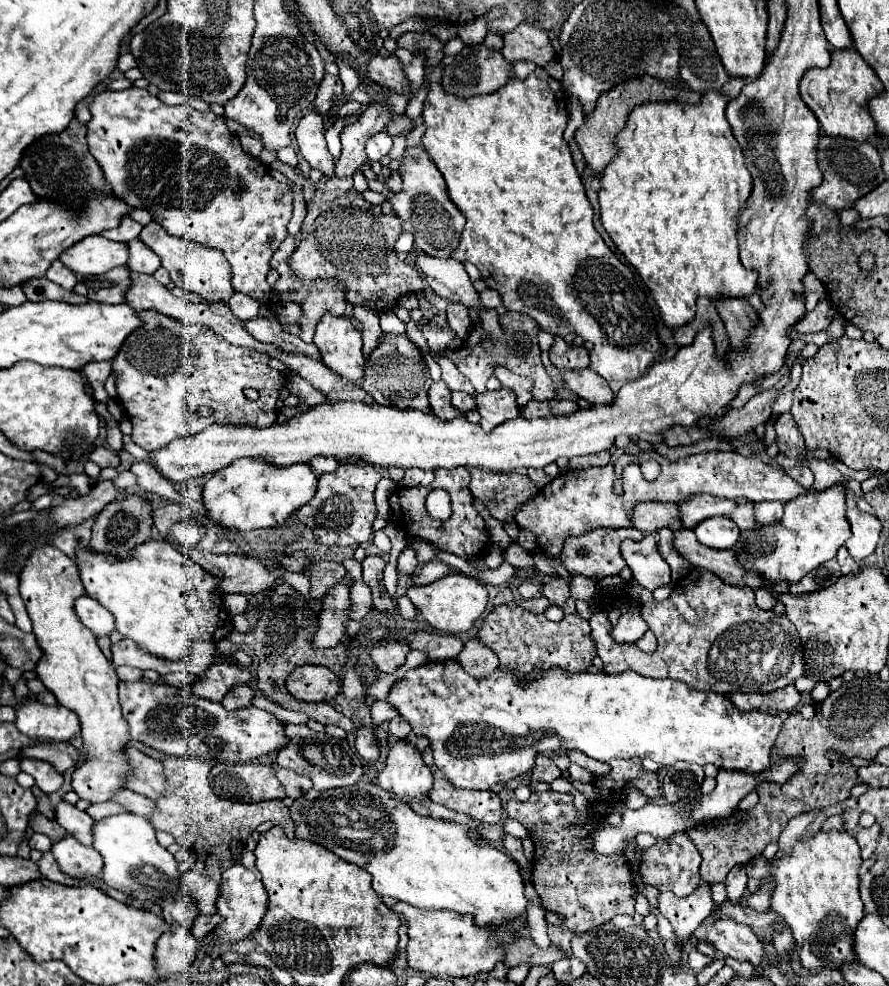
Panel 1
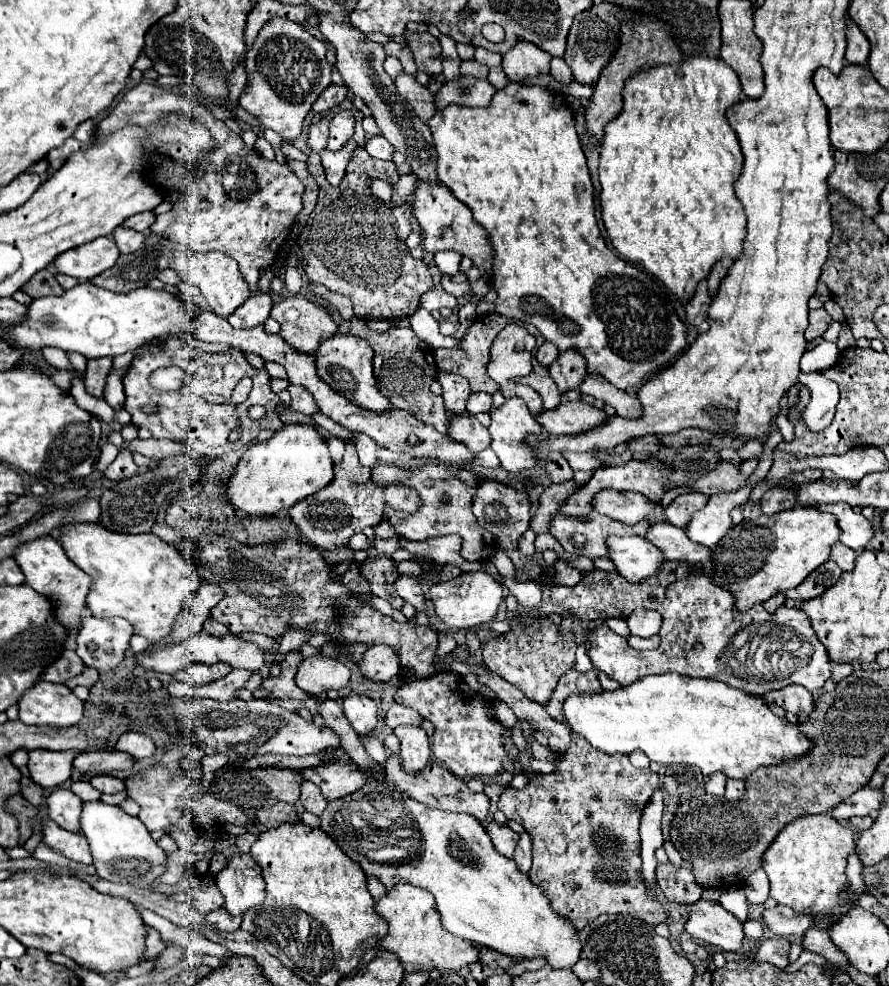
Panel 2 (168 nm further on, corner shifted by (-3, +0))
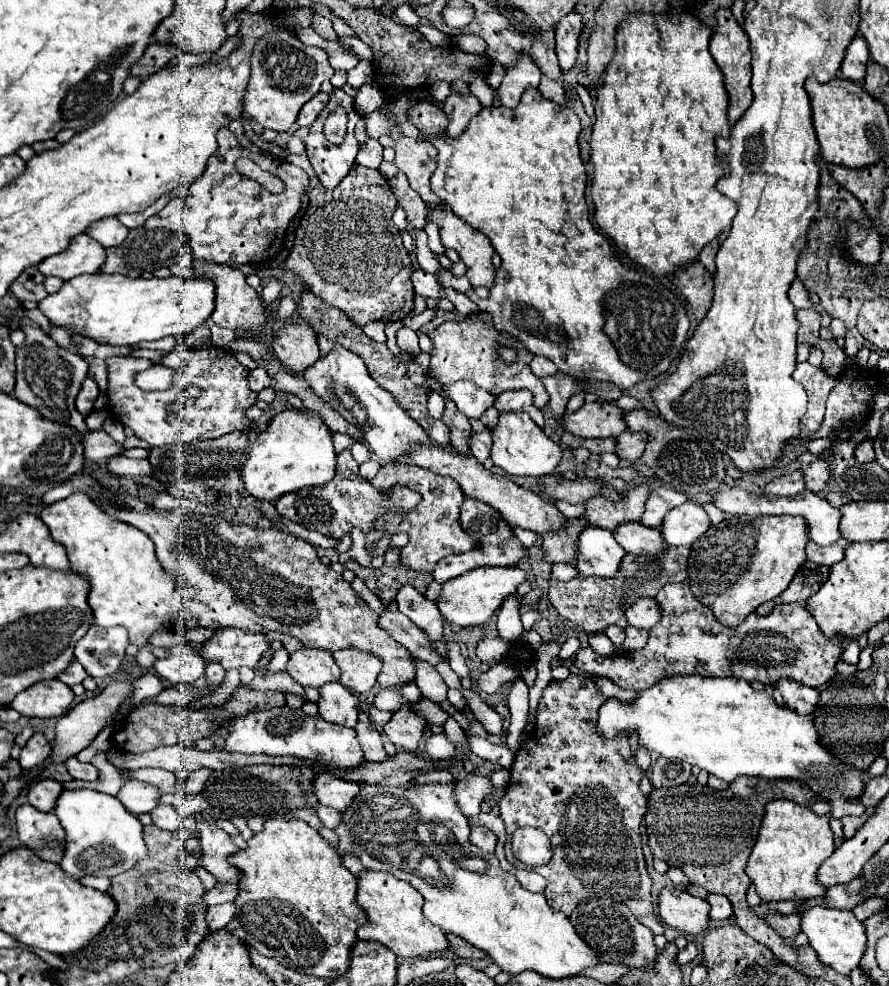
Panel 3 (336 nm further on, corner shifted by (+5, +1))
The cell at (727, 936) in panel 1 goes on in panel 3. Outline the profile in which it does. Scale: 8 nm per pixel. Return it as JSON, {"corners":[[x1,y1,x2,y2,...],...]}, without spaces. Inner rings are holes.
{"corners":[[664,888,660,892,660,906,658,914,662,922,672,926,674,930,688,934,688,936,700,936,708,932,710,924,710,904,704,898,696,898,688,894,686,890,670,890]]}

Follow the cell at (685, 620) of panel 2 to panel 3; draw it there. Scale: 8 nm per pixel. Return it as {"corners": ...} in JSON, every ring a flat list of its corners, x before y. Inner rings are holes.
{"corners":[[666,584,658,596,656,602,660,606,662,620,650,630,648,644,638,650,638,652,628,652,626,656,622,652,602,656,594,648,580,648,574,656,574,664,584,672,586,676,606,676,614,680,620,688,626,690,644,690,650,688,654,682,658,682,664,676,670,674,702,674,702,676,736,676,744,678,746,682,756,682,760,680,762,684,774,684,780,678,792,678,798,680,802,686,810,688,820,688,822,684,828,684,832,678,836,678,836,662,840,660,842,654,842,638,826,638,822,630,818,628,814,616,806,610,804,604,780,604,774,606,774,610,768,616,760,616,756,612,750,614,738,628,728,628,722,626,710,608,706,608,694,594,690,592,688,584]]}

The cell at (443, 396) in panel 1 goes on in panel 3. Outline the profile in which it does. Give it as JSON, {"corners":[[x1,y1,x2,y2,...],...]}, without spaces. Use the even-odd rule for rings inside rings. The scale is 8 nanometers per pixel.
{"corners":[[488,428,484,432,478,432,478,434,470,436,470,452,480,462,484,462,490,456,490,446,492,446,492,434,490,434]]}

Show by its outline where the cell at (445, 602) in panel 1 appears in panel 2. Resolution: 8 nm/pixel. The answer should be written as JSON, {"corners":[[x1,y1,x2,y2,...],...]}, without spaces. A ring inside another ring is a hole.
{"corners":[[486,571,476,573,462,573,456,579,450,579,446,583,438,583,430,587,430,599,434,603,436,615,454,629,472,629,482,623,488,623,496,617,496,611,504,599,504,589,498,579,494,579]]}

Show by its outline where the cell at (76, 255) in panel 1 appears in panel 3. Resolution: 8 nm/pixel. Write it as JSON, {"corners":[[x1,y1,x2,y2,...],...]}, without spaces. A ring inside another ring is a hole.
{"corners":[[82,234,70,242,66,252,42,260,42,264,38,264,38,270,44,276,58,276,48,272,60,272,62,280,70,280,80,274,96,274,104,262,106,262,106,248,100,246,88,234]]}

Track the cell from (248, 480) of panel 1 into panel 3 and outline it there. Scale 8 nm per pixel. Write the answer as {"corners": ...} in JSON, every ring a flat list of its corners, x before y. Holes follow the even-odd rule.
{"corners":[[286,410,276,414,268,428,252,442,248,460,242,468,242,482,250,496,274,504,288,492,330,482,334,478,334,470,336,454,328,426,312,412]]}

